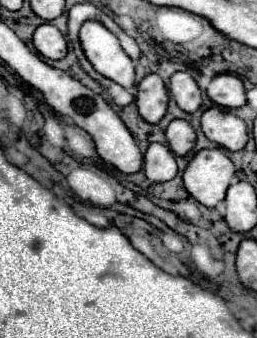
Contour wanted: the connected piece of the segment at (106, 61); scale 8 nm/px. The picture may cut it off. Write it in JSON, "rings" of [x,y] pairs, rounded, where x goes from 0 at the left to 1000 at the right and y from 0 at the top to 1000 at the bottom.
{"rings":[[[331,62],[307,115],[346,186],[401,228],[510,263],[525,246],[525,198],[494,157],[471,145],[455,109],[385,62]]]}

